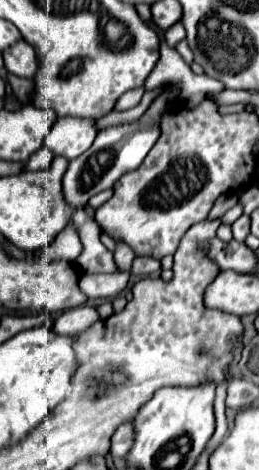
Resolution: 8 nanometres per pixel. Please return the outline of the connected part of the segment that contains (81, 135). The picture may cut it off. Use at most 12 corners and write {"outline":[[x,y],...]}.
{"outline":[[57,118],[45,146],[69,160],[99,134],[97,118]]}

